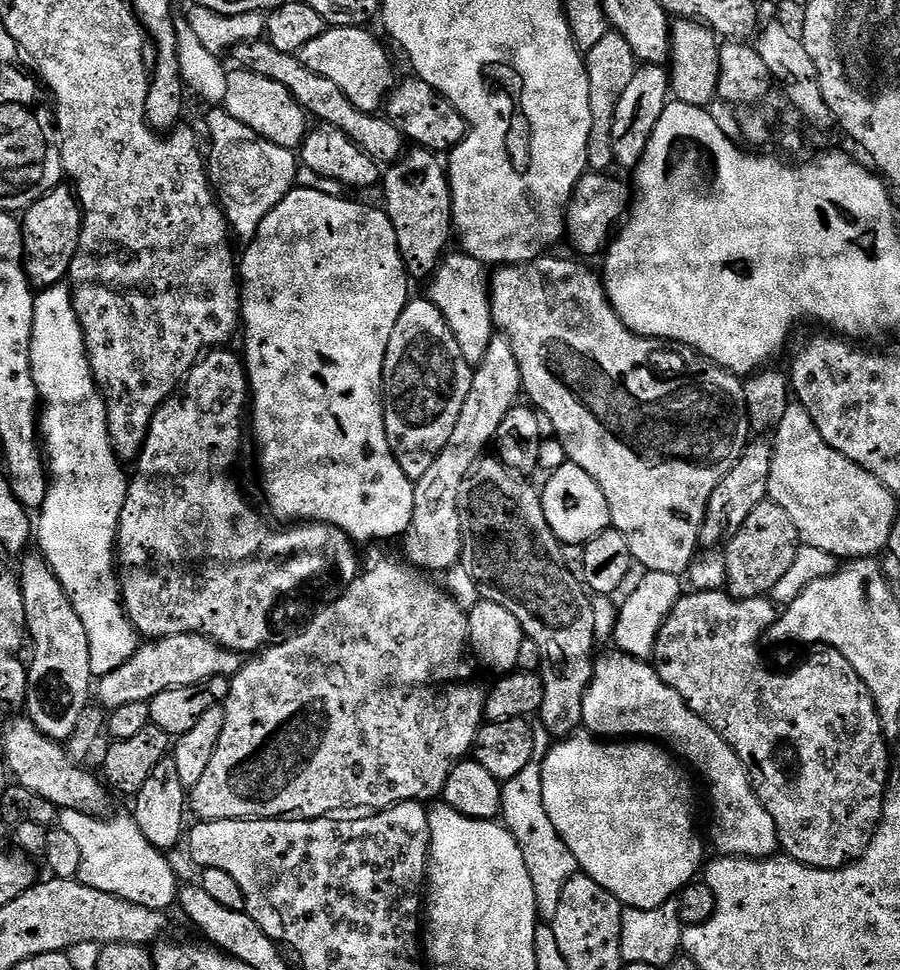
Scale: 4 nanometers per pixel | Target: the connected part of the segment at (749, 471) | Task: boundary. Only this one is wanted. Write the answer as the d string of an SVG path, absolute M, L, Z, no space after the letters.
M756 438L747 444L730 474L718 482L714 494L710 494L710 502L706 506L706 514L700 531L700 544L705 549L712 550L716 543L727 542L732 539L738 530L742 530L742 522L750 518L754 506L768 499L768 487L770 486L770 466L772 465L772 444L764 441L764 438Z

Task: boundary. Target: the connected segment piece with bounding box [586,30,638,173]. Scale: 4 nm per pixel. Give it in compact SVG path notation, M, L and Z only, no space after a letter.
M610 30L606 38L594 45L594 50L586 53L586 67L590 82L590 142L586 142L586 158L591 171L607 173L611 169L608 167L616 164L612 141L614 110L618 110L618 98L622 98L626 86L630 86L630 78L634 78L638 61L634 50L630 50L630 42Z

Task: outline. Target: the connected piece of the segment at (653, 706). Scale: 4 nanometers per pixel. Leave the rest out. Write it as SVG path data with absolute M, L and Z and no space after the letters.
M612 650L609 656L604 656L601 660L599 657L592 669L590 686L582 698L582 718L583 727L593 737L647 738L671 749L693 773L700 772L701 778L708 783L708 796L712 799L712 825L708 828L707 839L710 844L712 839L719 855L749 856L752 860L765 860L767 856L777 855L780 839L776 833L776 823L752 789L744 763L738 758L736 751L721 738L718 730L714 730L702 717L694 714L685 700L670 686L666 686L666 682L662 682L651 663L636 660L619 650Z

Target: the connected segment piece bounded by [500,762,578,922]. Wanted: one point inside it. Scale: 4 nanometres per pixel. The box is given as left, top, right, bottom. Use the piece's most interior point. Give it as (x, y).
(551, 865)

